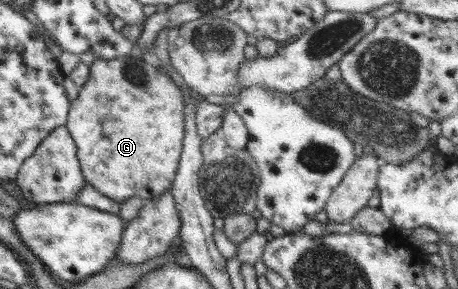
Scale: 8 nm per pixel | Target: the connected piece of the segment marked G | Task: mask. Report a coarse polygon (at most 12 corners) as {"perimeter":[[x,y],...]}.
{"perimeter":[[140,56],[95,59],[65,124],[118,203],[172,187],[185,104]]}

